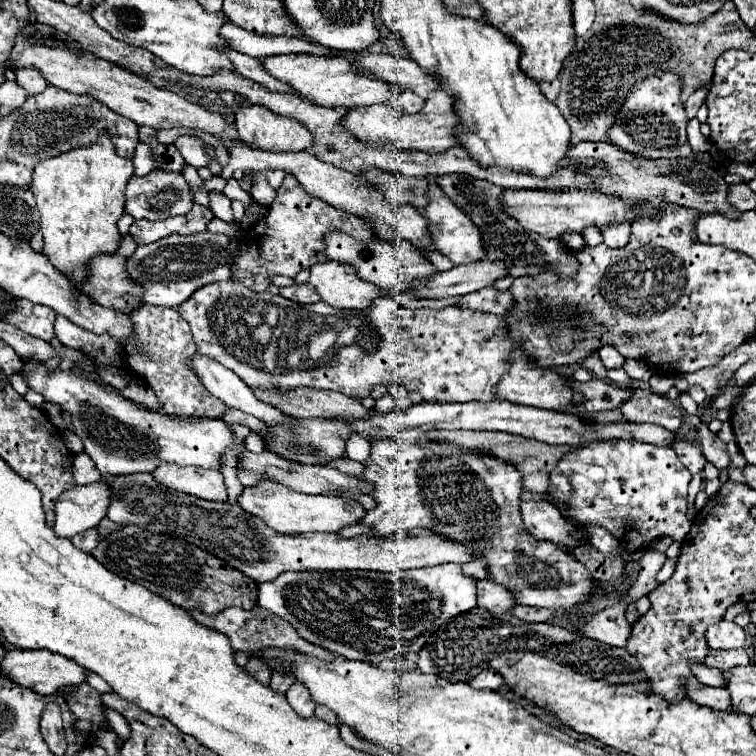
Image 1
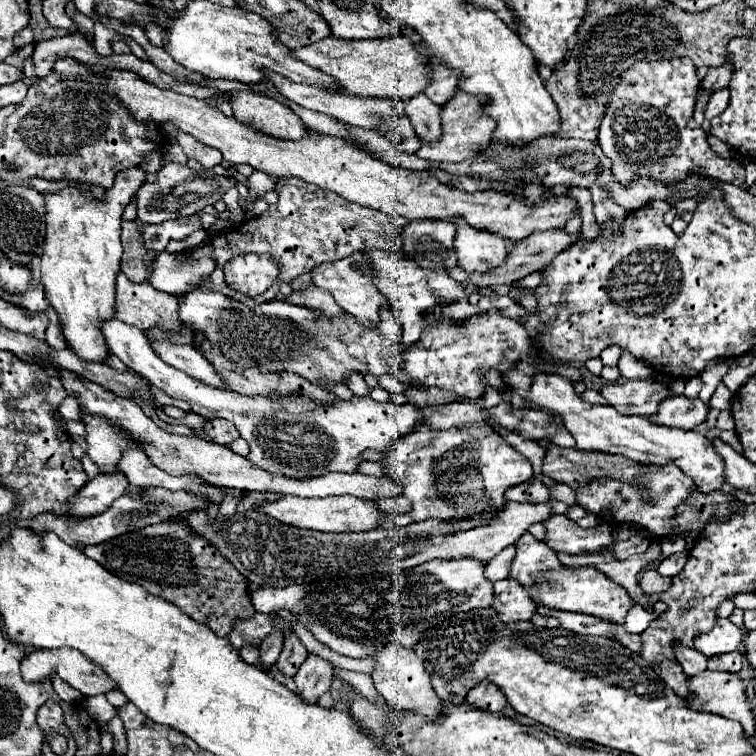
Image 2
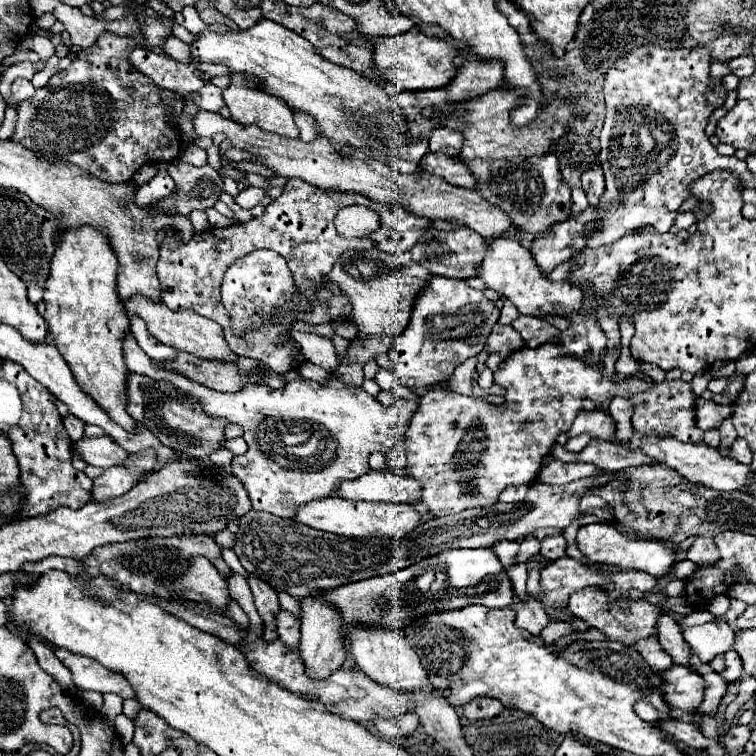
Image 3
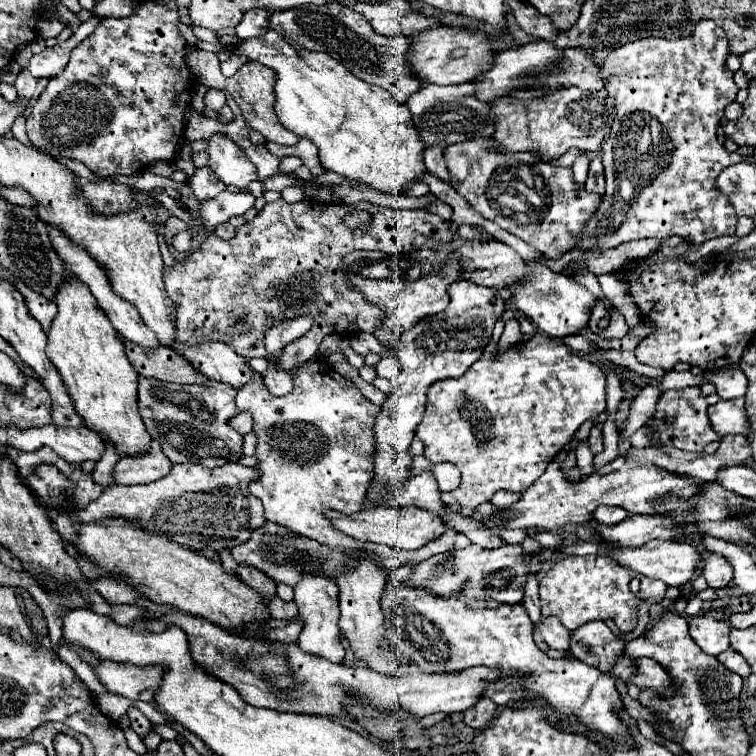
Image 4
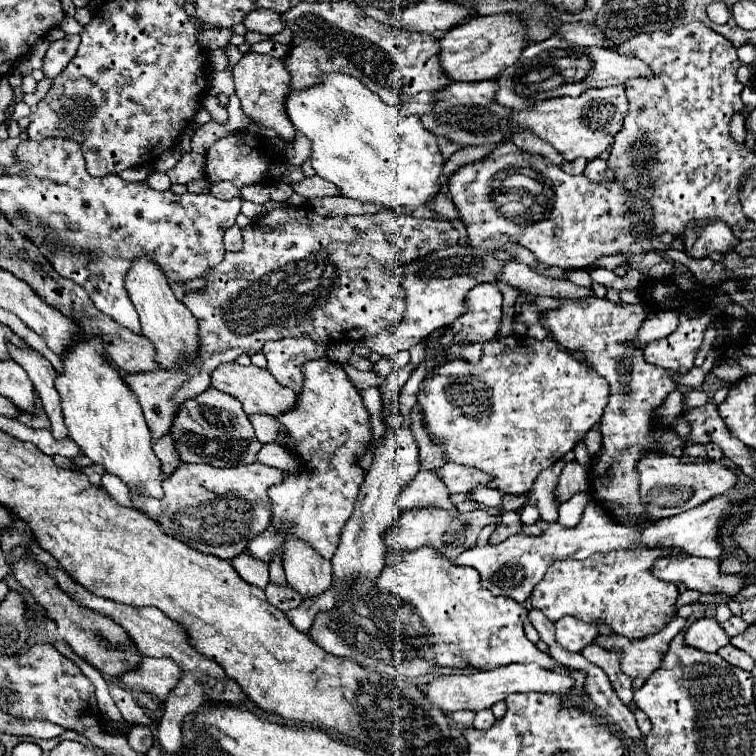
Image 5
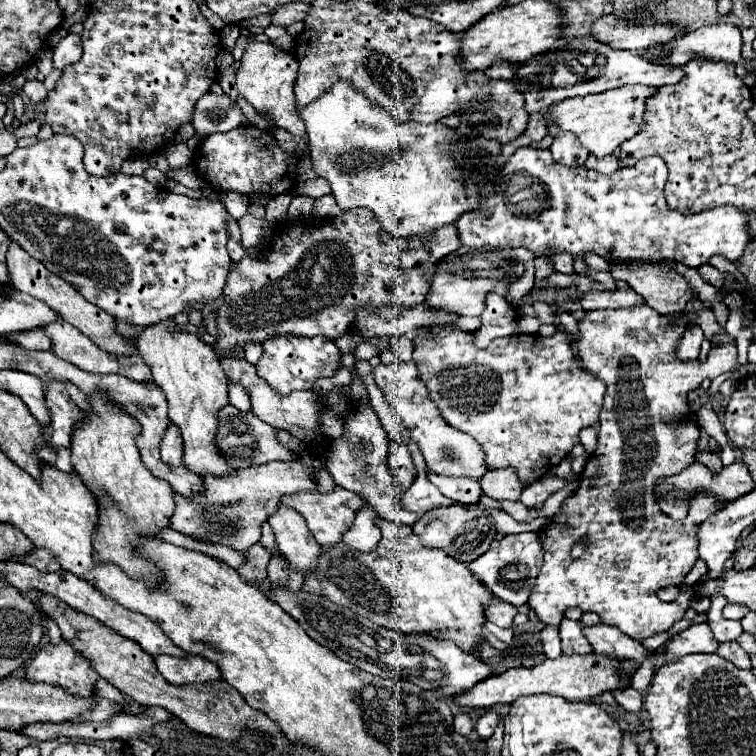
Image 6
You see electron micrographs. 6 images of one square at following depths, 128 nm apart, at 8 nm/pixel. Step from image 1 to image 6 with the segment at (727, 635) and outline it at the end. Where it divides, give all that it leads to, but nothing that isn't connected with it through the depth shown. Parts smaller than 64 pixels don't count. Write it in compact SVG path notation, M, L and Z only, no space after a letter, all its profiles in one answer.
M702 622L702 624L692 624L686 630L674 634L674 638L668 640L664 646L664 656L666 660L674 660L694 652L716 652L718 646L720 642L714 640L710 626Z

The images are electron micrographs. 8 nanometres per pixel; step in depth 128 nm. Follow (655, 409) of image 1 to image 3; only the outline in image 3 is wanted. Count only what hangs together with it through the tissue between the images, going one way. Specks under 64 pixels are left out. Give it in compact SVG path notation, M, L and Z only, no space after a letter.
M704 398L696 400L696 426L700 430L718 428L720 422L724 418L728 418L730 414L732 414L732 406L720 406L720 404L714 404L712 400L704 400Z

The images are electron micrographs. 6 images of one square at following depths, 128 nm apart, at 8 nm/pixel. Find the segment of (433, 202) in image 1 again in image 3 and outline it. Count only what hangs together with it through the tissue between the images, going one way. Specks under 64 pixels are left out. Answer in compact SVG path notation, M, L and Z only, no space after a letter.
M486 240L486 256L478 264L478 274L480 280L484 280L486 286L496 290L498 294L504 294L520 314L528 316L546 316L546 314L570 314L572 310L578 310L582 292L580 288L566 284L566 280L560 282L550 282L544 278L544 274L536 268L530 252L520 246L514 240Z

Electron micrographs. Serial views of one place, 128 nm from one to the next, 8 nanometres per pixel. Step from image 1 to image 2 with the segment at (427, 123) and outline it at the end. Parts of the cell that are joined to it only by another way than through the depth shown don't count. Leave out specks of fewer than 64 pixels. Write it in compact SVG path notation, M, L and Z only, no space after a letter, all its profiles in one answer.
M464 92L454 94L446 104L442 104L440 138L434 142L420 140L422 146L416 152L416 156L430 160L430 162L460 162L460 160L468 160L468 158L476 156L476 152L480 148L486 148L490 144L492 130L496 126L494 120L490 120L488 116L482 114L482 104L484 104L484 100L480 96L472 96L472 94L464 94Z

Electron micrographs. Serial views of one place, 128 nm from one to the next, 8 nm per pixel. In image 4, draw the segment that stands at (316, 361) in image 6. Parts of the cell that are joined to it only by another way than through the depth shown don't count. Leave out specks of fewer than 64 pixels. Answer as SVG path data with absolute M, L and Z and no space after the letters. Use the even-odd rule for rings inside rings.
M308 314L298 316L296 320L282 320L280 324L274 324L264 334L264 344L268 348L268 354L276 358L288 342L300 338L304 332L310 330L310 326L312 326L312 316ZM268 368L264 374L264 382L274 396L284 396L292 390L292 376L288 372L280 372L276 368Z

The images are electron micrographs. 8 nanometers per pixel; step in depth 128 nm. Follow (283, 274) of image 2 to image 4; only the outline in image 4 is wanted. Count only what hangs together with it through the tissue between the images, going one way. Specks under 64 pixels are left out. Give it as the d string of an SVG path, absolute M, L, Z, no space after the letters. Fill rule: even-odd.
M276 200L266 204L262 212L244 226L236 228L234 236L224 240L216 234L210 234L196 250L186 254L186 260L176 260L174 266L164 266L164 284L170 300L176 308L176 336L180 342L198 344L200 340L224 340L228 346L234 348L236 354L244 358L270 358L264 348L264 326L272 326L284 318L294 318L302 312L312 312L314 324L312 328L292 344L284 346L282 356L278 356L272 364L282 372L290 372L296 364L308 362L316 356L318 346L326 334L342 334L350 336L356 332L374 332L380 324L384 312L368 304L364 296L344 278L340 264L342 258L352 250L380 250L386 254L404 254L422 248L434 248L442 242L452 238L450 228L444 220L428 210L394 210L376 206L372 202L356 202L354 206L348 204L318 204L310 200L300 202L286 202ZM352 210L366 210L372 214L372 224L368 232L350 230L342 224L342 218ZM230 318L242 318L244 324L230 324Z

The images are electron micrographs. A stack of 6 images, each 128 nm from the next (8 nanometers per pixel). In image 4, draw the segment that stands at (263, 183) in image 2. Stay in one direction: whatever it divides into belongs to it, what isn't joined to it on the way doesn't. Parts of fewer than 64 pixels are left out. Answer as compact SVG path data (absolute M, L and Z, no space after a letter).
M222 192L212 200L206 200L200 204L200 216L194 216L194 234L206 226L208 230L214 230L216 224L228 222L230 216L240 216L246 210L254 206L254 196L250 192Z

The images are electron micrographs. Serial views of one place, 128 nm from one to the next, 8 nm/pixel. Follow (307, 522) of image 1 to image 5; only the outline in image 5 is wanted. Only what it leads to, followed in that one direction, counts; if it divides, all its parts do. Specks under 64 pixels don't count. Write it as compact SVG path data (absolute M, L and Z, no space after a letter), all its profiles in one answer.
M414 508L400 512L396 524L384 532L384 542L388 548L396 550L416 550L422 546L432 546L446 558L456 558L460 552L476 544L476 538L484 526L492 524L492 516L484 510L452 516L442 508Z

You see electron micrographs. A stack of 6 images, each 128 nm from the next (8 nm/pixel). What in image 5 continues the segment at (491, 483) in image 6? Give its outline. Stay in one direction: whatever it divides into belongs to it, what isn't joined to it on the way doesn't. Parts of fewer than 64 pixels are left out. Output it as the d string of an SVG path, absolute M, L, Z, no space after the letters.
M446 462L444 466L436 468L436 474L442 478L448 492L468 492L476 484L486 484L490 480L488 474L456 462Z

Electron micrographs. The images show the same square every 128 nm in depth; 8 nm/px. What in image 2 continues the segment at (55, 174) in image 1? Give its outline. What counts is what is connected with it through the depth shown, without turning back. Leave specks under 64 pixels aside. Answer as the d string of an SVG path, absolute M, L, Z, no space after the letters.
M134 166L126 168L124 172L116 174L114 186L104 190L102 198L96 198L90 190L82 190L76 186L66 186L60 192L44 192L46 204L46 238L44 238L44 252L42 252L42 284L46 290L48 302L60 316L64 336L68 348L72 348L82 360L90 362L104 362L108 354L108 346L104 344L104 336L100 334L100 322L114 318L114 282L120 270L120 256L122 256L122 242L120 242L120 224L122 212L128 202L134 198L136 190L144 184L144 172Z

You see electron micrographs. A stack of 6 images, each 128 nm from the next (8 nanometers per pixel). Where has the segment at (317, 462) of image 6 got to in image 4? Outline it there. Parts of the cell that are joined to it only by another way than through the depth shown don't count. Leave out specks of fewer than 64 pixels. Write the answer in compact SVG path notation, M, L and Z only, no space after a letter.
M182 462L174 464L168 476L140 486L108 486L98 500L84 510L70 512L74 522L108 522L126 518L144 528L148 534L160 534L190 550L222 550L242 544L250 532L264 524L264 508L256 496L250 494L248 484L258 478L254 468L228 462L224 466L206 468L202 464Z

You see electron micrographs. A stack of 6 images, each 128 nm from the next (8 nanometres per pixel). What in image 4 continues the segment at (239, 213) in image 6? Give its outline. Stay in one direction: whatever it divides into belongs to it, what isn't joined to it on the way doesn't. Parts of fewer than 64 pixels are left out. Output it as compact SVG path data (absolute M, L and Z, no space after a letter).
M202 166L202 168L196 168L196 172L192 176L186 178L186 184L192 188L194 196L204 202L204 200L210 200L210 198L216 198L220 192L224 192L224 182L208 168L208 166Z

